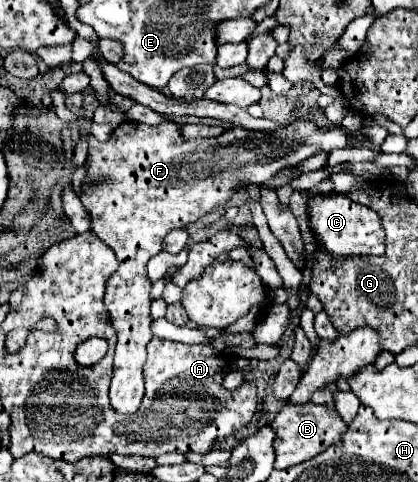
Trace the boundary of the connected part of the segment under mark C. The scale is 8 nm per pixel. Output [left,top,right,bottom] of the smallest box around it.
[308,194,384,256]

